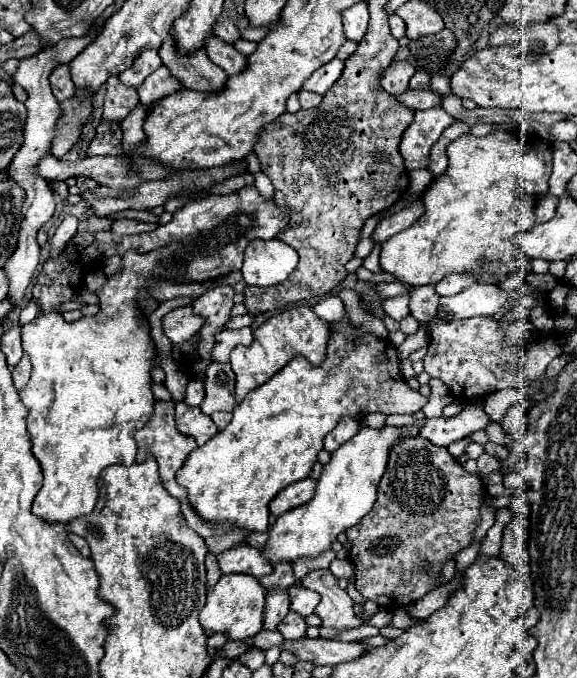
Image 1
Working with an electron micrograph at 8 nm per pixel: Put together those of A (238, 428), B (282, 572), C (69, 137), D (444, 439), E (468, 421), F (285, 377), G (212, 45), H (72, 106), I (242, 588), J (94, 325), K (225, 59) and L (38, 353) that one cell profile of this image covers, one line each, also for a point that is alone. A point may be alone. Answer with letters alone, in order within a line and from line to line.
A F
B
C H
D E
G K
I
J L

